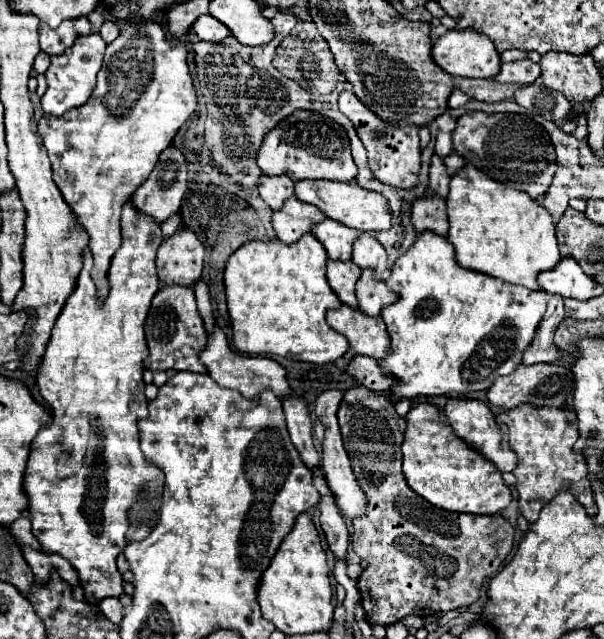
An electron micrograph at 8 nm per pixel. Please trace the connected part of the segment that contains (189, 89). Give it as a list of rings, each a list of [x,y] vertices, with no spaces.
[[[138,20],[138,22],[126,22],[124,28],[120,30],[120,36],[110,42],[106,46],[106,54],[104,54],[104,64],[102,64],[102,70],[98,72],[98,84],[90,96],[90,100],[80,106],[80,108],[72,108],[68,112],[64,112],[60,118],[54,118],[54,116],[48,116],[44,114],[38,122],[38,132],[44,140],[44,146],[48,150],[48,156],[50,156],[50,162],[52,162],[52,172],[54,172],[54,182],[56,186],[60,188],[64,200],[68,202],[68,206],[72,208],[72,212],[78,216],[78,222],[86,228],[88,236],[90,236],[90,252],[94,256],[94,268],[92,268],[92,278],[98,286],[98,296],[100,298],[106,298],[106,292],[108,292],[108,280],[106,280],[106,272],[108,272],[108,266],[110,266],[110,258],[114,256],[114,252],[120,248],[120,210],[122,210],[122,204],[134,194],[134,190],[150,176],[150,172],[154,170],[154,164],[158,162],[158,156],[164,148],[170,146],[172,138],[176,136],[178,128],[188,120],[188,116],[196,110],[196,90],[194,90],[194,82],[192,82],[192,76],[190,76],[190,68],[188,68],[188,48],[182,40],[174,40],[166,34],[166,28],[156,22],[156,20]]]

